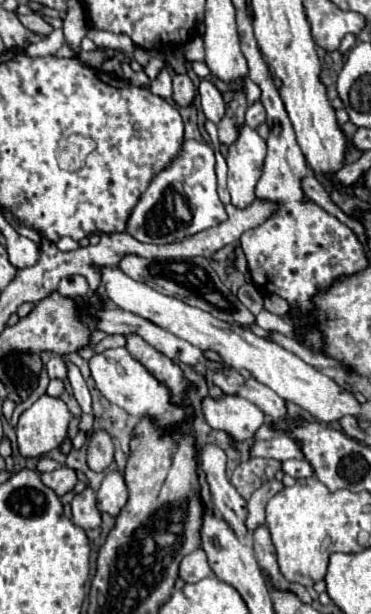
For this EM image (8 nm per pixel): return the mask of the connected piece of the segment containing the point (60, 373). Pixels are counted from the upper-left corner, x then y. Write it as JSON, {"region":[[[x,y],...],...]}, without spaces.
{"region":[[[51,357],[45,365],[51,379],[67,379],[67,365],[61,357]]]}

